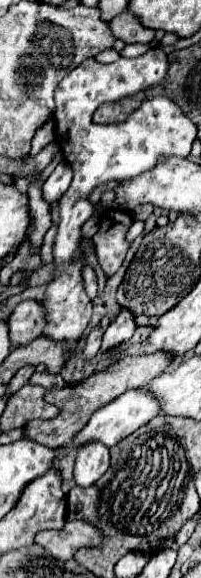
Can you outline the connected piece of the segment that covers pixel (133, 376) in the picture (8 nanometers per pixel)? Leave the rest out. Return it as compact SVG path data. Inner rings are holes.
M139 354L139 356L127 356L127 358L121 358L117 360L115 364L111 364L109 368L105 368L103 372L97 372L93 376L89 376L87 380L75 384L75 386L69 386L69 388L63 388L59 392L55 390L49 390L45 394L45 400L49 404L55 404L61 408L61 416L47 422L47 420L29 420L25 424L25 438L29 440L35 440L47 448L59 448L59 446L65 446L69 444L75 434L89 422L91 414L113 402L115 398L119 398L123 392L131 390L131 388L143 388L147 386L147 382L151 382L151 378L163 374L167 368L167 354Z

